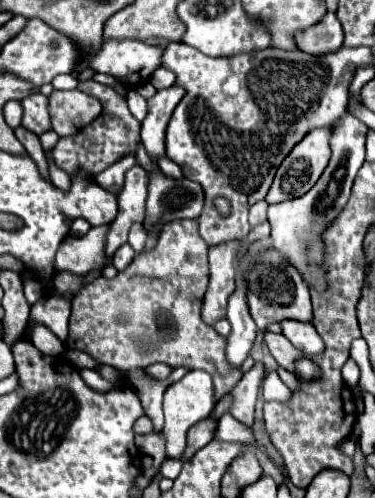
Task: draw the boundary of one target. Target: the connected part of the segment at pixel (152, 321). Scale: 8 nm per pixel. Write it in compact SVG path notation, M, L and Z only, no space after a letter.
M197 218L169 222L153 250L137 254L125 272L119 272L115 278L97 278L75 296L65 346L73 350L87 350L89 356L99 364L107 364L119 370L145 368L155 362L163 362L171 368L183 366L187 370L205 370L213 378L216 405L223 394L233 390L243 372L241 368L229 366L229 360L225 358L227 338L217 334L217 330L199 318L199 308L209 284L207 248L209 246L199 234Z

